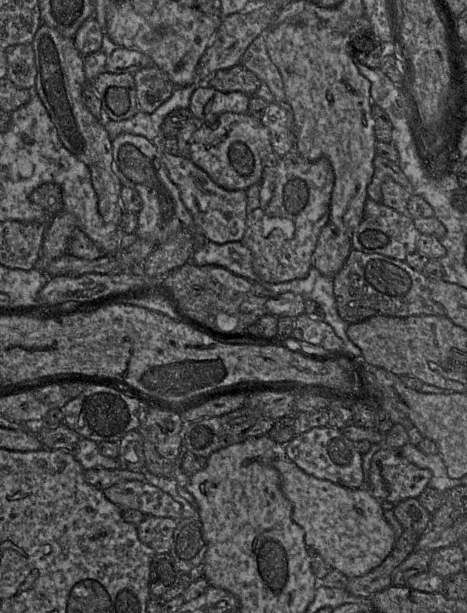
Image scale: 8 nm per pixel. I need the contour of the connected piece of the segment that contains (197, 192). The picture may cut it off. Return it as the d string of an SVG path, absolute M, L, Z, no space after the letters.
M162 134L162 140L157 143L160 145L160 153L162 153L162 161L166 167L170 180L176 185L179 190L180 198L193 217L196 226L208 241L224 244L227 242L240 241L246 229L246 205L247 193L246 190L226 190L218 186L209 175L201 168L196 166L190 159L184 158L181 155L172 155L164 150L164 140L166 137Z

